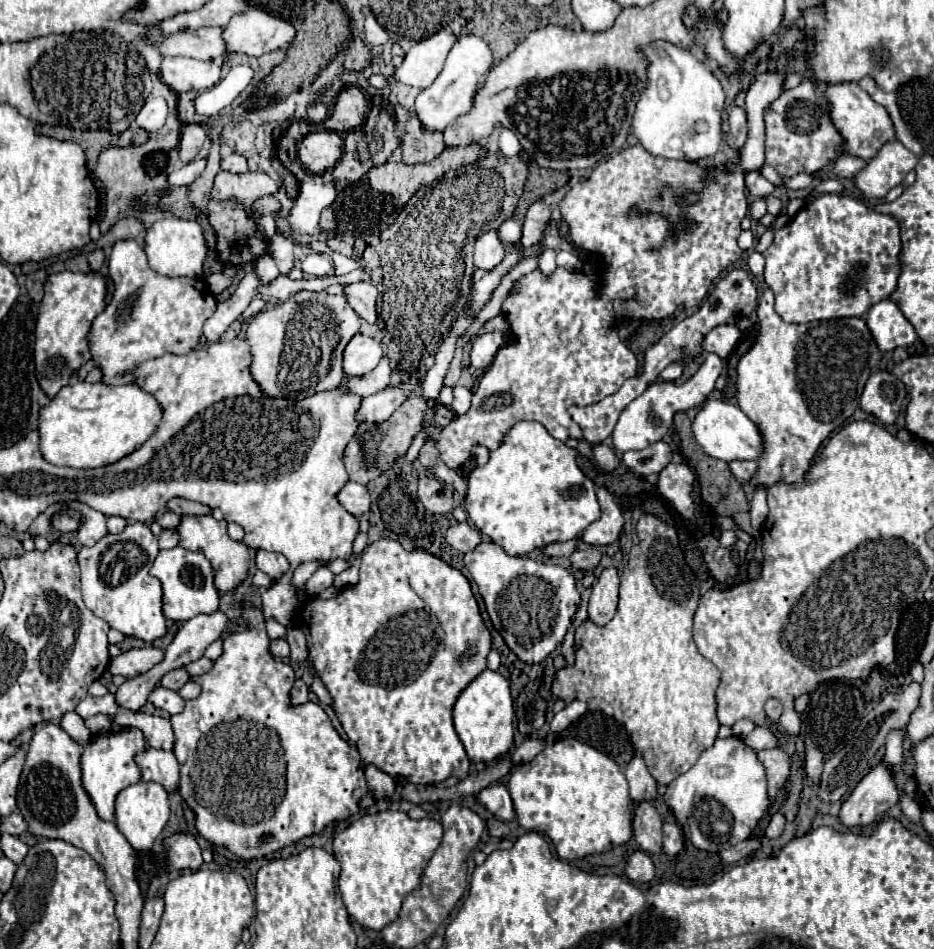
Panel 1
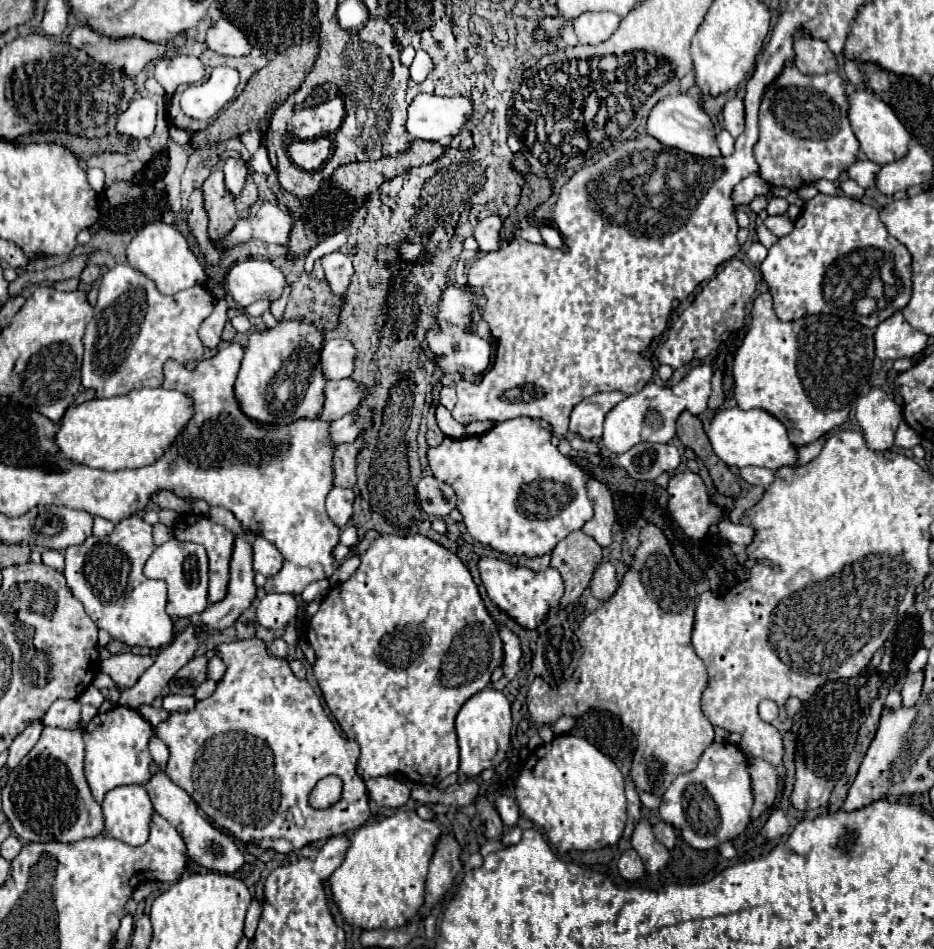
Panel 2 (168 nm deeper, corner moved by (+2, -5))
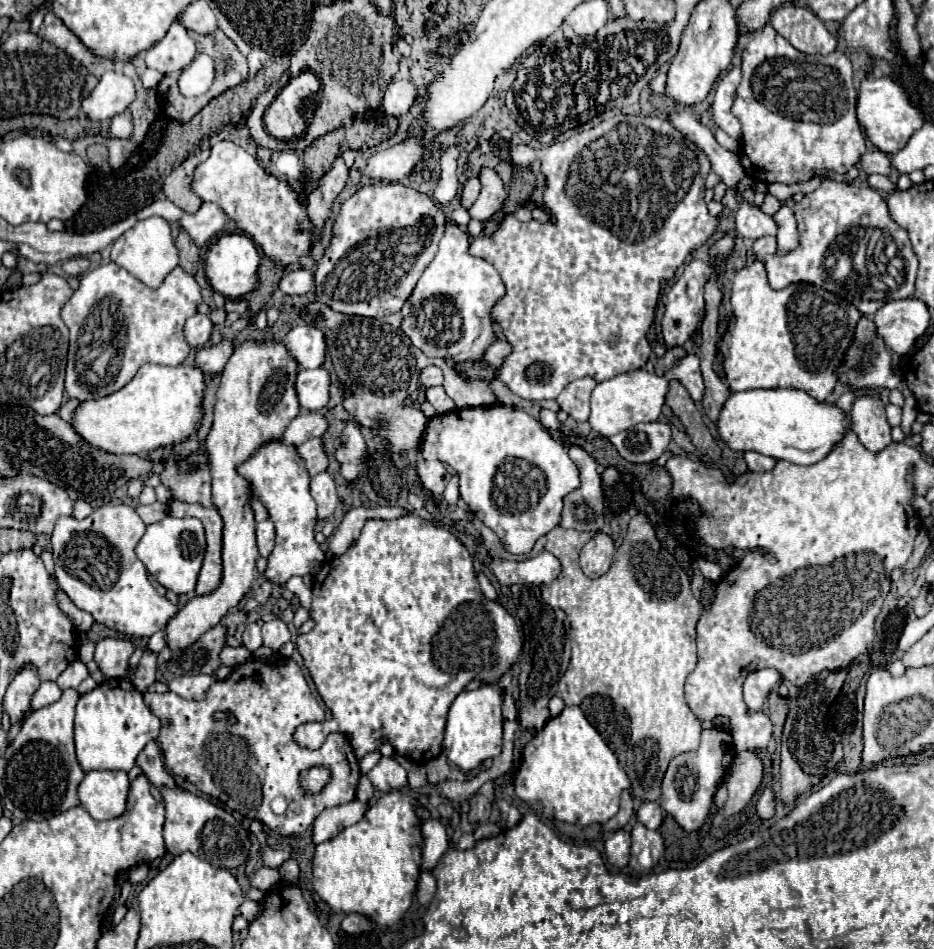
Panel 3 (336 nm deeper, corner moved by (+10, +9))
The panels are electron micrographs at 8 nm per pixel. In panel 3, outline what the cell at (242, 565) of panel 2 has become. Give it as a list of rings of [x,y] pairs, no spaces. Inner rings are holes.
[[[248,340],[234,350],[222,372],[218,402],[214,406],[214,424],[206,438],[208,466],[212,474],[212,500],[224,520],[224,550],[222,550],[222,584],[206,596],[194,596],[166,626],[166,644],[170,650],[192,646],[204,632],[216,626],[222,616],[252,588],[256,580],[256,522],[250,508],[250,484],[240,478],[236,468],[246,462],[260,446],[280,440],[284,428],[298,416],[300,404],[294,390],[298,364],[282,342]]]

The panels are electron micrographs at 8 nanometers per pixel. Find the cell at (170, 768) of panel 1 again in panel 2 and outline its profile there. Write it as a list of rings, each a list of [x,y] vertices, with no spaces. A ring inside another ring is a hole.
[[[160,768],[156,774],[152,774],[152,778],[144,784],[144,788],[148,790],[150,798],[152,798],[152,804],[154,804],[154,810],[164,816],[170,824],[174,824],[180,834],[184,836],[186,840],[186,850],[188,850],[188,858],[208,870],[216,870],[216,872],[224,872],[224,874],[232,874],[236,872],[242,864],[244,864],[244,856],[242,852],[236,848],[234,840],[216,830],[210,822],[206,822],[200,814],[198,814],[198,806],[192,802],[192,798],[180,788],[176,786],[170,776],[166,774],[164,768]]]

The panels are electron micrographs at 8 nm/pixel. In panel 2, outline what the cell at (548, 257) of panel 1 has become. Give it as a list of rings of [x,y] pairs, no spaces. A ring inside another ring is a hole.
[[[532,224],[524,226],[524,228],[518,232],[518,236],[522,236],[524,240],[528,240],[528,242],[532,242],[532,244],[544,244],[544,240],[542,240],[542,236],[540,236],[540,230],[538,230],[536,226],[532,226]]]

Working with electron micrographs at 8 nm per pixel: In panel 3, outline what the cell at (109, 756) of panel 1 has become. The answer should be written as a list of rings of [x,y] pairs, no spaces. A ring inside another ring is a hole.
[[[112,678],[98,688],[80,696],[74,718],[76,756],[84,772],[90,770],[124,770],[136,764],[142,748],[160,734],[158,716],[144,704],[142,692],[128,678]]]

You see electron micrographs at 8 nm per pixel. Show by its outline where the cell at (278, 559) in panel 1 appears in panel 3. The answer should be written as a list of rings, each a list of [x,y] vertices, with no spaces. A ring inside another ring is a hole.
[[[262,520],[256,526],[256,538],[258,538],[258,550],[264,558],[270,556],[274,548],[274,524],[270,520]]]

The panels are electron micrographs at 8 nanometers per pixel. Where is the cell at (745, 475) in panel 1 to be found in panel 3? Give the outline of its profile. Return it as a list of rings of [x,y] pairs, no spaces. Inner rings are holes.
[[[752,450],[746,452],[744,458],[746,458],[748,468],[754,470],[754,472],[766,472],[766,470],[772,470],[774,464],[776,464],[776,458],[770,458],[770,456],[764,456],[764,454],[760,454],[760,452],[752,452]]]

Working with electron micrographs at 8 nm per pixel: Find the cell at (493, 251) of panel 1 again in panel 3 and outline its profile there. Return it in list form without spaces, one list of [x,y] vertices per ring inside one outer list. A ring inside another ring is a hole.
[[[480,168],[480,182],[482,182],[482,192],[474,202],[474,206],[470,208],[470,216],[484,222],[502,206],[508,192],[504,188],[502,178],[492,168]]]

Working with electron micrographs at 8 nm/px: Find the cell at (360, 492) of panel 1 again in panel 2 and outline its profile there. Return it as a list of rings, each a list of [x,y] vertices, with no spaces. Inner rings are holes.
[[[334,486],[326,498],[326,510],[330,514],[330,518],[334,520],[336,526],[344,528],[352,514],[354,514],[354,492],[348,490],[348,488],[340,488],[340,486]]]

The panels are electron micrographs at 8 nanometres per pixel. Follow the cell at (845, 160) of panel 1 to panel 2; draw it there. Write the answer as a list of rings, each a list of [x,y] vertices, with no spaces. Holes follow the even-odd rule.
[[[858,160],[848,168],[848,178],[852,178],[856,184],[860,184],[862,188],[872,188],[874,186],[874,178],[878,174],[880,166],[870,162],[870,160]]]

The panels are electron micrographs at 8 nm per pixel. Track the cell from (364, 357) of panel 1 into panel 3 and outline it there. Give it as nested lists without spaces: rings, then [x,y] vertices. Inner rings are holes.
[[[294,326],[284,338],[282,344],[294,356],[302,368],[320,368],[326,356],[326,342],[320,328],[314,326]]]

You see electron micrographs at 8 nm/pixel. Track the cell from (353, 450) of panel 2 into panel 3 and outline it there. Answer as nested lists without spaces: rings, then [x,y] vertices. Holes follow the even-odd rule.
[[[312,438],[312,440],[304,442],[304,444],[300,444],[298,446],[298,456],[304,460],[306,470],[308,470],[310,476],[316,476],[316,474],[324,472],[326,466],[328,466],[328,458],[324,454],[320,438]]]

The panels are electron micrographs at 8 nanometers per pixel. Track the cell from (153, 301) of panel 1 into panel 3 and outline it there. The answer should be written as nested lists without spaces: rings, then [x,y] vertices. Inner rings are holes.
[[[114,262],[82,274],[78,288],[64,304],[60,314],[64,324],[70,330],[70,348],[68,348],[68,364],[66,364],[66,380],[64,380],[64,390],[68,398],[76,398],[80,404],[84,400],[104,398],[120,390],[124,384],[128,384],[132,376],[136,376],[138,368],[148,362],[164,364],[164,366],[182,364],[190,352],[190,344],[186,342],[182,328],[184,322],[192,314],[196,314],[196,306],[200,302],[202,302],[200,286],[180,266],[174,268],[156,290],[144,286],[140,280],[130,276]]]

